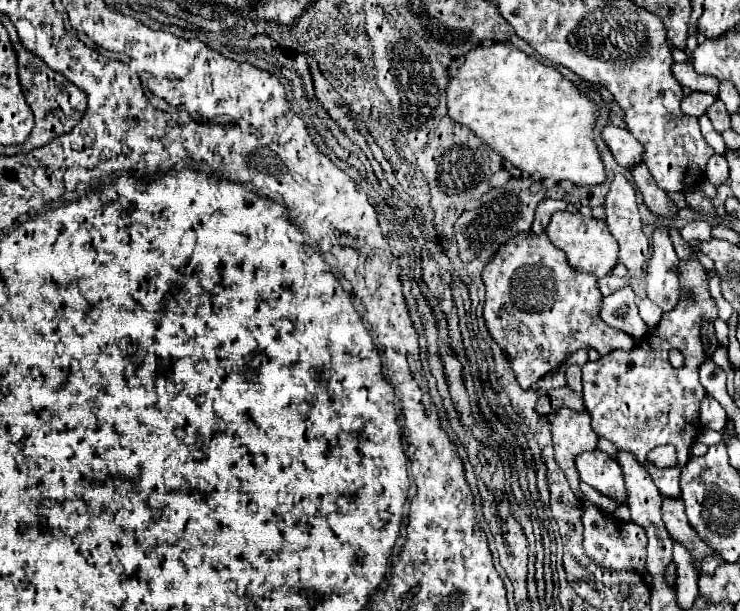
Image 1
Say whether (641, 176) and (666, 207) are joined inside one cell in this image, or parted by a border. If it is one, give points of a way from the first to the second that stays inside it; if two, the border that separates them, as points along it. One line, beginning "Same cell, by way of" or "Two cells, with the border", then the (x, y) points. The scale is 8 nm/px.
Same cell, by way of (651, 192)

